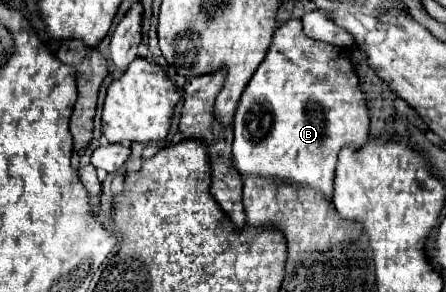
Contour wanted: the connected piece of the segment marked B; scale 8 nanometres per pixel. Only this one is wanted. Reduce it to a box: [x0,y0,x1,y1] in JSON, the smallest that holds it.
[233,19,369,199]

